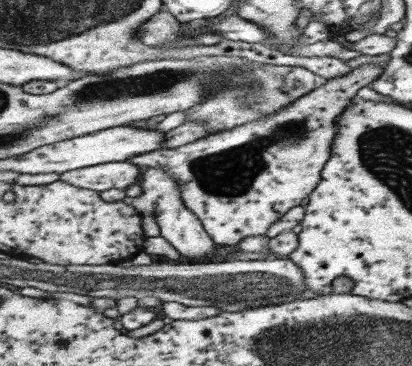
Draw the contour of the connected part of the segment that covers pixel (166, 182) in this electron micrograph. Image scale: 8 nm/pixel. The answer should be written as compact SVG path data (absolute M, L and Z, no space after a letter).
M147 168L143 170L141 180L141 194L136 197L124 196L122 201L135 206L139 213L152 215L160 227L160 235L165 237L181 255L188 260L215 259L215 251L219 247L211 234L204 228L203 222L189 209L183 201L179 181L171 178L166 170L160 168Z

